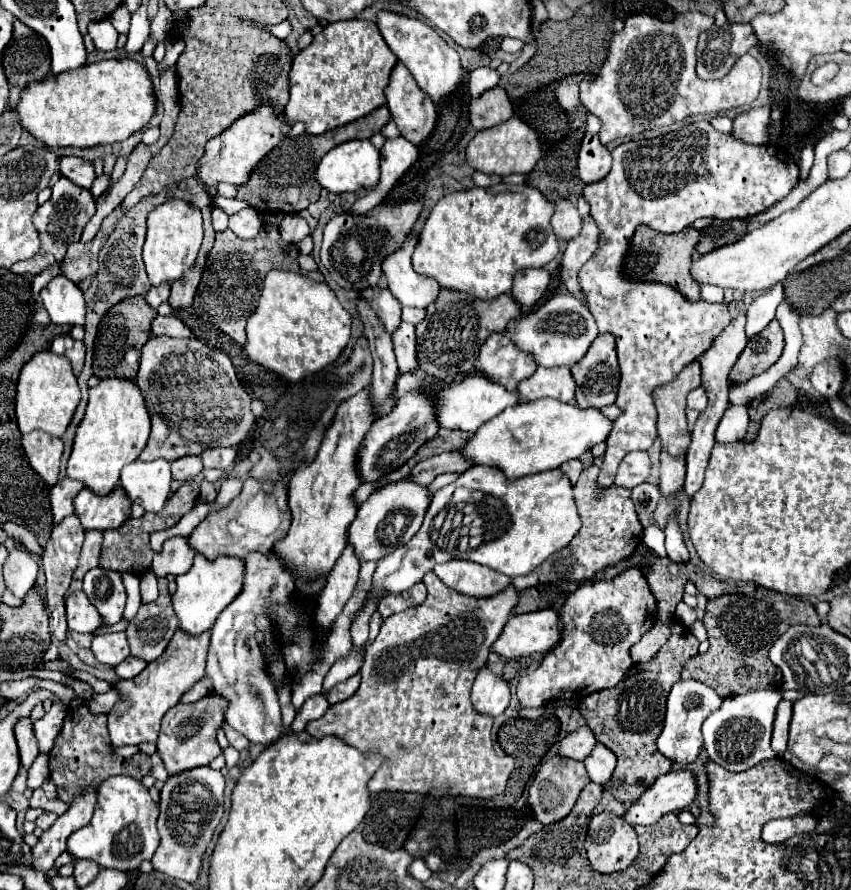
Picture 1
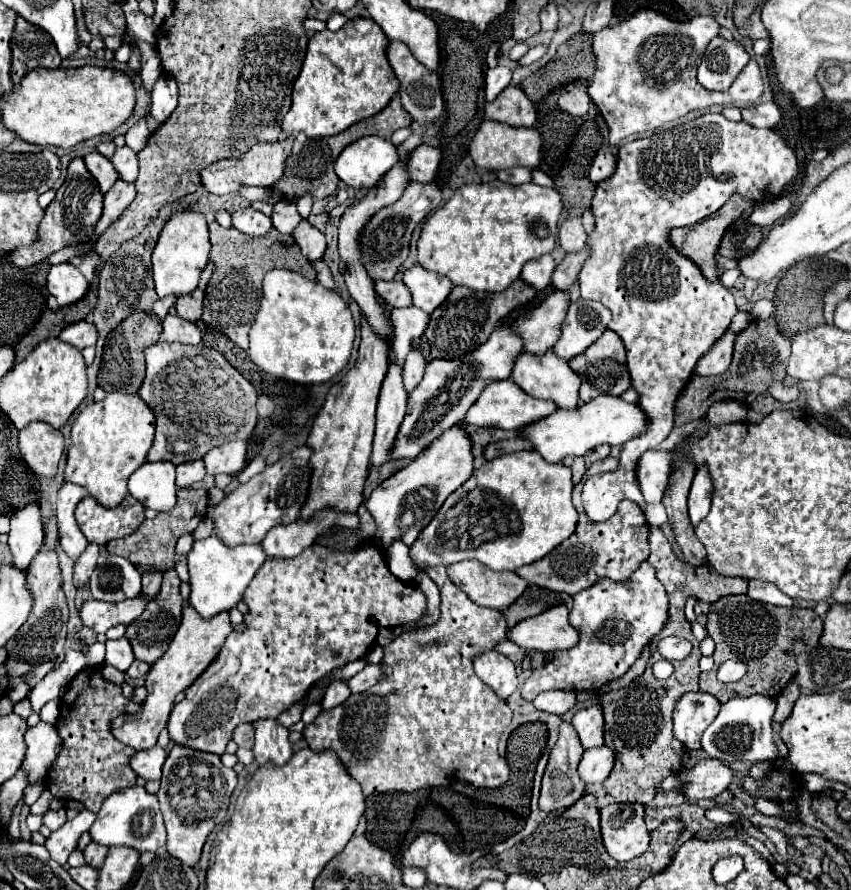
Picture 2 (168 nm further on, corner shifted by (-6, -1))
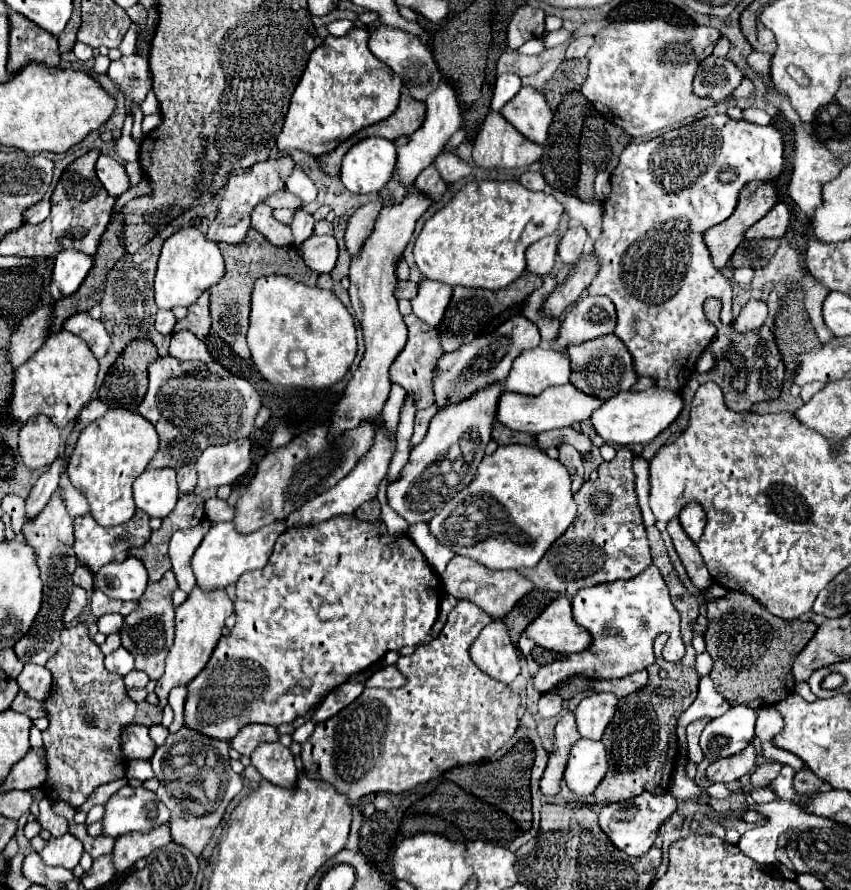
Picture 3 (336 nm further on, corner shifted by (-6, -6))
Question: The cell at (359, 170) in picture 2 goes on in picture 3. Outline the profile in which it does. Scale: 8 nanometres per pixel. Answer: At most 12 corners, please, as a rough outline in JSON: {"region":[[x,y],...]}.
{"region":[[371,136],[341,162],[353,194],[377,194],[395,168],[393,142]]}

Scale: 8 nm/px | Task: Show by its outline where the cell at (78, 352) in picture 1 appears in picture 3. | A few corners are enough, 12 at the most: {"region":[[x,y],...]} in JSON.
{"region":[[71,316],[63,328],[83,338],[97,360],[111,344],[101,320]]}

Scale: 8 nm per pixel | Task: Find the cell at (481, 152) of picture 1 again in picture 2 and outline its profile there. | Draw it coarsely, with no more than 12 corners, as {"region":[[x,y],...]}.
{"region":[[483,121],[469,145],[491,171],[537,167],[541,135]]}

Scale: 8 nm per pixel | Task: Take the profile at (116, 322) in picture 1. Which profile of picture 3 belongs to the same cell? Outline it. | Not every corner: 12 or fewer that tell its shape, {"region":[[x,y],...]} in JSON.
{"region":[[131,340],[109,368],[99,398],[137,410],[147,392],[151,340]]}

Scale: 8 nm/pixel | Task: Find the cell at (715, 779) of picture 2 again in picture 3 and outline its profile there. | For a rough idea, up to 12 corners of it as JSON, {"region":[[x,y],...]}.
{"region":[[749,744],[741,756],[715,760],[707,780],[729,784],[749,774],[755,750]]}

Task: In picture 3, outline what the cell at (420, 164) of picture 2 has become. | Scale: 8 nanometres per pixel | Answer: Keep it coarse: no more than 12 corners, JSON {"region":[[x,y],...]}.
{"region":[[441,152],[433,166],[445,182],[457,182],[471,168],[455,154]]}

